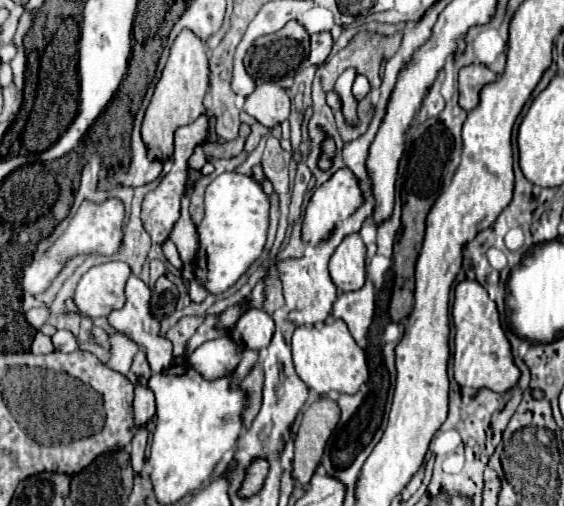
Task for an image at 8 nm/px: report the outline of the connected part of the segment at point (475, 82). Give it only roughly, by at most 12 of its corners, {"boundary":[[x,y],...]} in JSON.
{"boundary":[[483,64],[459,70],[459,106],[473,110],[497,74]]}

